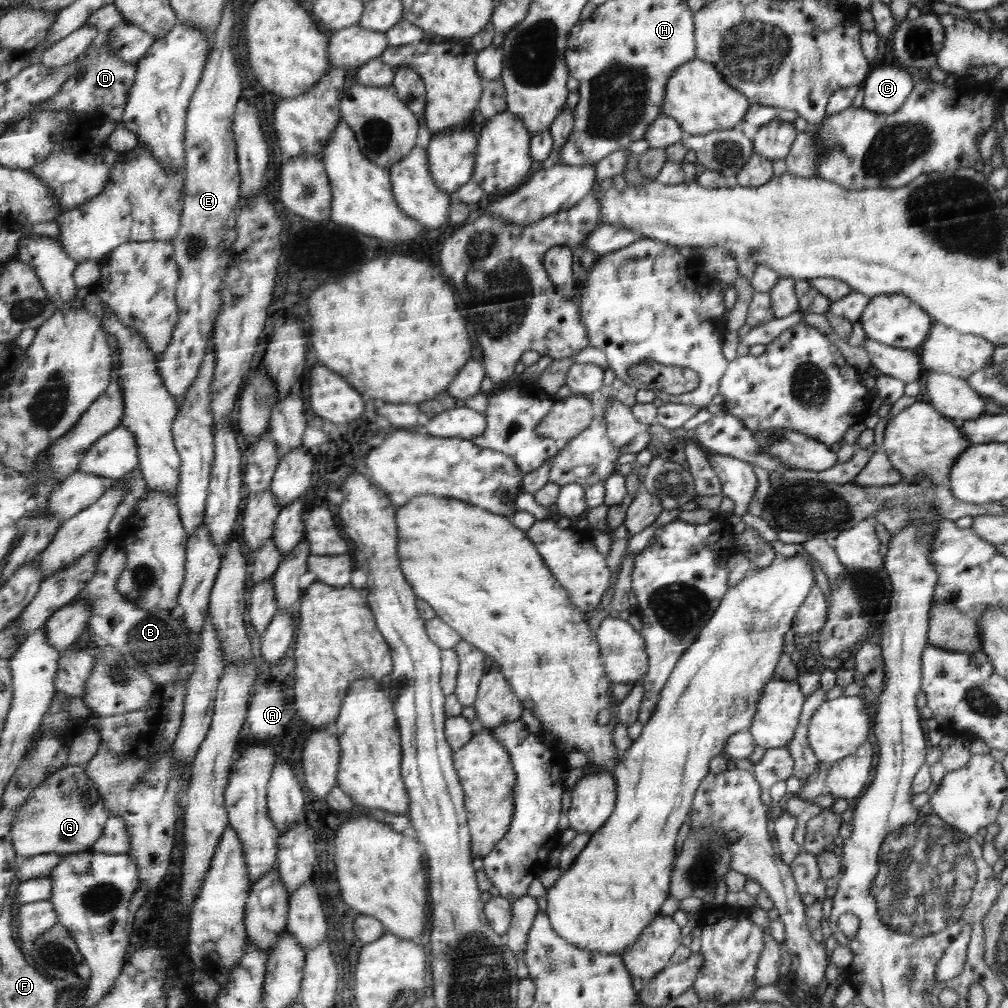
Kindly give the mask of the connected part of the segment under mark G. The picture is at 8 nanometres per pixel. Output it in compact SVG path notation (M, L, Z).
M73 765L58 771L44 786L38 787L18 814L13 822L17 854L33 857L49 853L71 855L94 850L96 842L106 832L113 811L105 805L105 797L98 784L90 779L87 766Z

